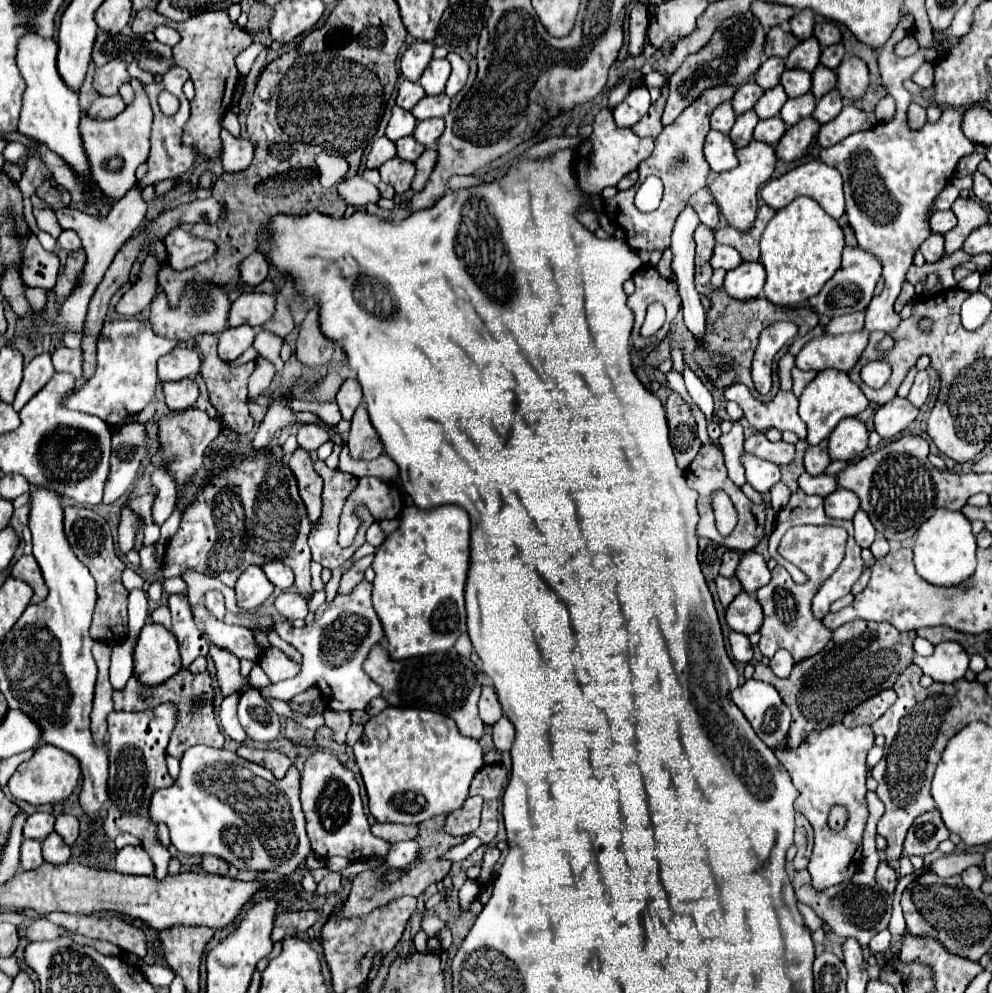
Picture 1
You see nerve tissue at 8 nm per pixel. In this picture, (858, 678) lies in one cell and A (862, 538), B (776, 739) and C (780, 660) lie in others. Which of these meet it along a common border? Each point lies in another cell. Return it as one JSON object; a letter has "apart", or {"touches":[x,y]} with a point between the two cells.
{"A":"apart","B":{"touches":[781,700]},"C":{"touches":[780,676]}}

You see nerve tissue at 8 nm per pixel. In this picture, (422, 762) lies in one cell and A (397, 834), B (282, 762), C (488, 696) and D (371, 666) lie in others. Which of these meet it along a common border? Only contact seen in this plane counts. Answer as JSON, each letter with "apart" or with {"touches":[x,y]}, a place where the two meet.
{"A":{"touches":[395,823]},"B":"apart","C":"apart","D":{"touches":[443,714]}}

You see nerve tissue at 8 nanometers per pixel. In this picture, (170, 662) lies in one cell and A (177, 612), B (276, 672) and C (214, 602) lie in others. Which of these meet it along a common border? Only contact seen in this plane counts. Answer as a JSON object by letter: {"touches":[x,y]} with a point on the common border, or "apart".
{"A":{"touches":[178,646]},"B":"apart","C":"apart"}

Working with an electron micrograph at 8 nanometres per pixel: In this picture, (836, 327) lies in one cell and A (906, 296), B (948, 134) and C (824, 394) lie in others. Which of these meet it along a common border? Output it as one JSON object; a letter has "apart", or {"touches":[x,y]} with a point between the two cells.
{"A":"apart","B":{"touches":[864,318]},"C":"apart"}

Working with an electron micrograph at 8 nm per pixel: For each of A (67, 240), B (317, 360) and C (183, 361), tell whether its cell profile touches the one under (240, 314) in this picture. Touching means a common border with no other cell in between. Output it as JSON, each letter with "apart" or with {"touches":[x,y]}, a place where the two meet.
{"A":"apart","B":"apart","C":"apart"}

